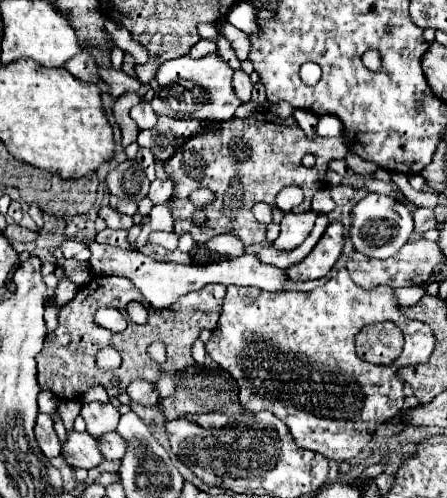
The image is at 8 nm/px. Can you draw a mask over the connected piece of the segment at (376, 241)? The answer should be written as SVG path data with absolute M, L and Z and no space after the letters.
M367 194L355 208L351 210L351 230L349 238L357 252L363 252L373 258L391 258L399 252L399 248L413 234L413 218L411 212L397 200L381 194Z

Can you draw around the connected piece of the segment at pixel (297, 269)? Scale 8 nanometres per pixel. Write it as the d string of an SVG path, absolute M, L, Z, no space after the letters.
M331 222L321 236L321 240L315 244L315 248L309 252L307 258L303 258L299 264L291 266L285 270L289 274L289 280L299 282L299 280L317 280L323 278L337 262L343 250L343 224L341 222Z

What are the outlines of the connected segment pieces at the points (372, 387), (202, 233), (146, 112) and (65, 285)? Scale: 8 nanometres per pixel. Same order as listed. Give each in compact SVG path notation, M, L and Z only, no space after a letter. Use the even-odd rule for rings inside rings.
M341 268L323 288L313 292L265 292L257 288L229 286L221 318L207 342L207 354L227 370L239 384L239 400L243 410L269 410L283 420L303 450L323 454L327 460L355 458L371 440L377 426L385 418L393 418L403 410L403 386L397 376L403 366L423 364L429 360L429 326L401 314L397 296L389 286L365 290L353 284L347 268ZM369 322L393 322L405 336L403 354L391 366L375 366L355 354L355 334Z
M267 110L255 112L249 118L231 118L221 124L221 130L205 130L193 136L175 152L173 158L169 158L169 162L165 162L165 172L175 184L175 192L167 202L175 220L173 230L179 236L189 232L199 244L217 234L233 234L245 248L265 244L265 224L253 218L251 208L257 202L265 202L273 210L273 222L281 222L283 212L275 206L275 196L285 186L299 186L305 192L305 202L297 212L311 210L313 194L325 186L329 162L345 158L347 152L349 150L345 150L341 138L309 138L293 118L279 118ZM307 154L317 158L311 168L301 164ZM197 188L209 188L215 194L211 206L205 206L209 220L203 226L191 222L195 206L189 202L189 190Z
M139 102L137 106L133 106L133 108L129 110L129 116L137 122L139 130L151 128L151 126L157 122L157 114L153 112L153 108L151 108L149 102Z
M61 280L59 286L57 286L57 290L55 290L55 294L49 296L45 304L47 304L47 306L53 304L55 308L61 308L61 306L65 306L69 300L73 300L73 296L77 294L77 290L79 290L79 288L77 288L75 284L71 284L69 280Z

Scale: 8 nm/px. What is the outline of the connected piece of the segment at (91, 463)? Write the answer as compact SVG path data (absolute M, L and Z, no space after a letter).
M67 432L67 440L63 446L63 458L73 468L91 470L103 462L103 456L97 448L97 442L89 432Z

